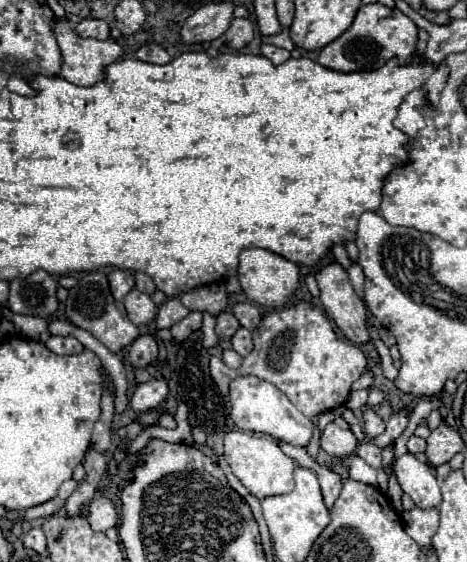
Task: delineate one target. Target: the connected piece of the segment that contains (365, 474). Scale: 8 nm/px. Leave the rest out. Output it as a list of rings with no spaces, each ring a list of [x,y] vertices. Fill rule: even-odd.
[[[352,454],[352,456],[344,456],[340,458],[342,466],[348,470],[350,478],[352,480],[358,480],[358,482],[364,482],[364,484],[370,484],[370,486],[378,486],[378,490],[386,492],[388,488],[388,478],[384,474],[384,470],[376,470],[376,468],[370,468],[360,456]]]

